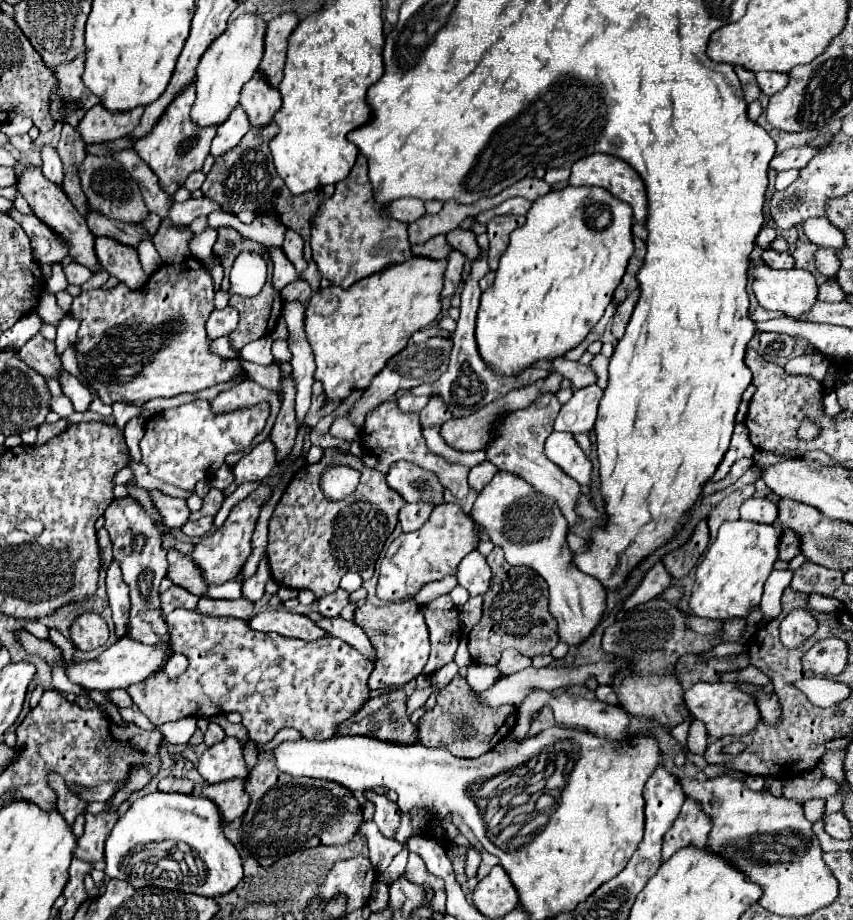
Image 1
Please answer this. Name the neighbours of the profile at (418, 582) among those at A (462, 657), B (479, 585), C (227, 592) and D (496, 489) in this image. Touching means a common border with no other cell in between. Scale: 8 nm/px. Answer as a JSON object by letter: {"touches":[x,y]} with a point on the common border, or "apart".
{"A":"apart","B":{"touches":[462,559]},"C":"apart","D":{"touches":[474,520]}}

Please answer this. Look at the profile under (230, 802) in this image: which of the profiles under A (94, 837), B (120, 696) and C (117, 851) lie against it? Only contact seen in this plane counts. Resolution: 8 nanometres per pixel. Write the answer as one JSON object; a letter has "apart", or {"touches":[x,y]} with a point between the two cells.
{"A":"apart","B":"apart","C":{"touches":[214,803]}}

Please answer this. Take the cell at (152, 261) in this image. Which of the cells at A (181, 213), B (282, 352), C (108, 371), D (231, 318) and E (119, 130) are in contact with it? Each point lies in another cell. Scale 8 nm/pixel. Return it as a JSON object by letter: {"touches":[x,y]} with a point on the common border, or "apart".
{"A":"apart","B":"apart","C":{"touches":[156,270]},"D":"apart","E":"apart"}

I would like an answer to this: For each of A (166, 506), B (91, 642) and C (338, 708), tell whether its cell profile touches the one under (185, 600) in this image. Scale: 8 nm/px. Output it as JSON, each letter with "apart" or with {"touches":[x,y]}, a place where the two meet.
{"A":"apart","B":"apart","C":{"touches":[180,608]}}

